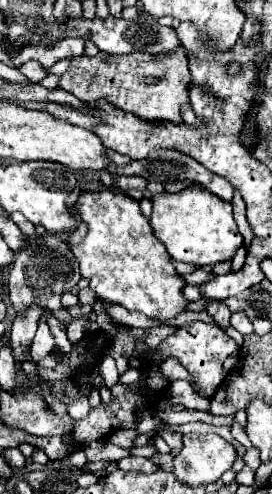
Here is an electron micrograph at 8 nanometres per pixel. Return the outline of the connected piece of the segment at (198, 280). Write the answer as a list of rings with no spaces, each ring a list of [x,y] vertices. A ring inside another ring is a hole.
[[[201,268],[197,269],[191,274],[181,275],[187,284],[190,285],[200,285],[206,281],[210,280],[210,277],[215,276],[213,273],[207,273]]]

